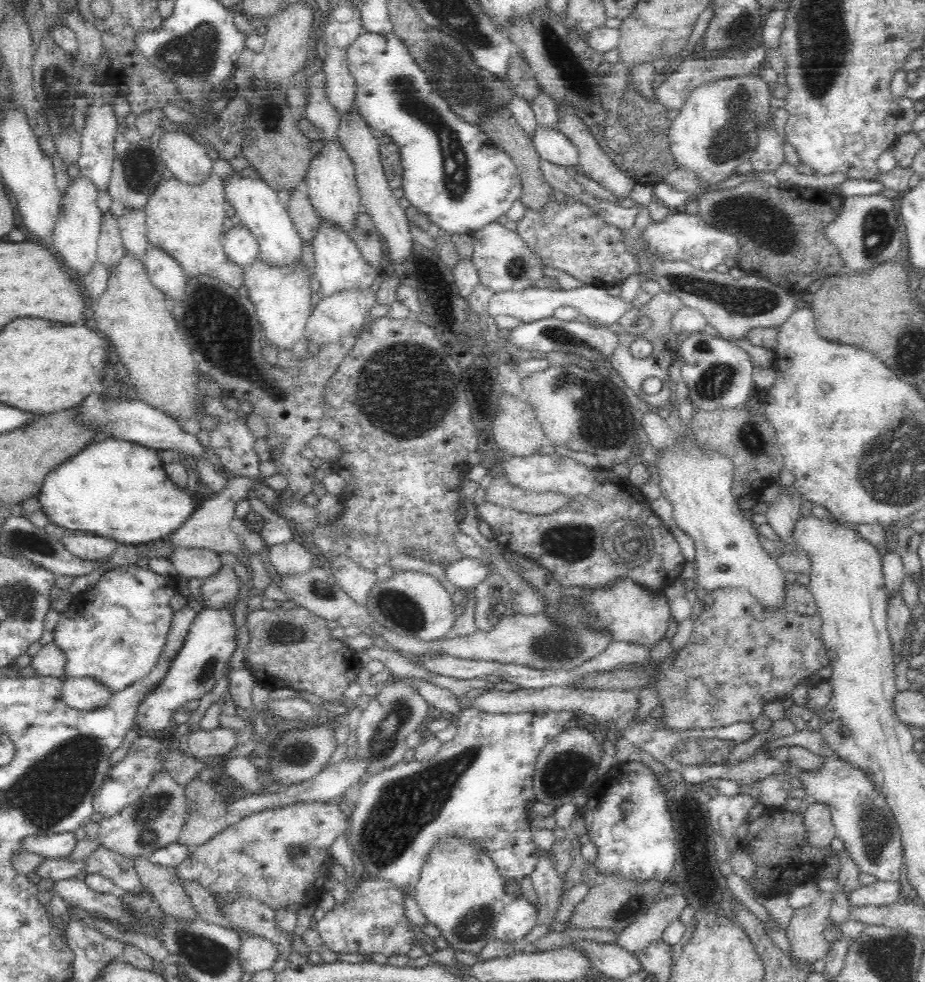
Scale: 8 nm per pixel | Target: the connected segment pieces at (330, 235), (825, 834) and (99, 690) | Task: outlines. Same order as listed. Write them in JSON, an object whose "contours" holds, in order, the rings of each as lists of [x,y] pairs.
{"contours":[[[[326,221],[319,223],[319,229],[315,232],[311,245],[315,256],[315,274],[320,284],[318,292],[314,295],[315,302],[322,302],[322,300],[326,300],[327,296],[346,289],[376,287],[382,274],[381,271],[374,268],[362,256],[351,236],[340,231],[338,227],[334,227]]],[[[808,800],[803,821],[807,842],[820,848],[830,848],[830,842],[836,835],[830,807],[822,802]]],[[[66,677],[61,680],[63,701],[70,708],[87,711],[108,704],[111,692],[94,677]]]]}

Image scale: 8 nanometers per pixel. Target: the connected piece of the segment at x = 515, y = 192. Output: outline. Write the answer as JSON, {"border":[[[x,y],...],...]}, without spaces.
{"border":[[[364,31],[364,34],[358,37],[358,40],[348,48],[347,64],[349,72],[355,81],[355,109],[359,111],[360,116],[373,131],[378,130],[382,132],[383,135],[389,136],[391,142],[394,141],[394,143],[400,147],[403,171],[401,184],[403,197],[408,200],[410,206],[423,213],[432,225],[436,225],[436,227],[442,229],[442,231],[450,236],[472,234],[474,231],[479,231],[481,228],[487,227],[491,222],[496,222],[500,216],[506,215],[510,208],[512,208],[514,202],[518,199],[520,200],[523,189],[522,179],[520,179],[518,168],[514,165],[514,162],[510,159],[507,152],[499,146],[496,146],[478,125],[464,122],[464,120],[460,120],[454,112],[450,112],[448,104],[446,104],[438,94],[435,94],[433,87],[428,83],[426,73],[415,64],[407,47],[402,44],[392,31],[388,34],[384,34],[384,36]]]}

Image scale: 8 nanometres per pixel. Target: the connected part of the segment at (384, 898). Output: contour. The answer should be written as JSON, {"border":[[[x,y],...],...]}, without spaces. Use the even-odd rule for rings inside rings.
{"border":[[[363,878],[362,882],[354,882],[350,895],[343,905],[336,905],[334,910],[325,914],[316,924],[316,931],[324,944],[335,953],[352,954],[384,954],[390,957],[394,954],[408,954],[412,948],[414,932],[412,923],[404,915],[404,891],[390,881]]]}

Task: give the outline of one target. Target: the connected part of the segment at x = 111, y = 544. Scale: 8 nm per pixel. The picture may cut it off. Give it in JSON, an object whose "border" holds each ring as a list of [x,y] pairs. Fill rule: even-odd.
{"border":[[[76,531],[68,532],[62,542],[70,554],[84,562],[104,560],[120,545],[116,540],[104,536]]]}

